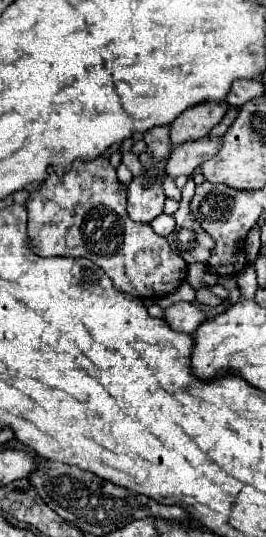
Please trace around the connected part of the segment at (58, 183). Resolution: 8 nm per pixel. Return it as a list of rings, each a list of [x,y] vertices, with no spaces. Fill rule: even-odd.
[[[97,158],[93,162],[77,162],[73,164],[71,172],[59,176],[59,174],[49,174],[49,178],[41,184],[39,190],[35,190],[29,200],[27,200],[27,210],[29,210],[29,238],[31,238],[31,246],[33,250],[39,254],[39,256],[83,256],[83,258],[89,258],[91,262],[95,262],[97,266],[103,268],[103,272],[113,280],[113,286],[125,294],[131,294],[135,298],[151,298],[151,300],[157,300],[157,298],[163,298],[167,294],[171,294],[175,288],[181,286],[181,282],[187,278],[187,264],[177,256],[173,254],[171,246],[167,244],[165,238],[161,238],[159,234],[153,234],[151,226],[149,224],[137,224],[133,222],[129,216],[127,216],[127,210],[125,210],[125,196],[127,196],[127,186],[121,184],[115,176],[115,168],[109,166],[109,160],[103,160],[103,158]]]

